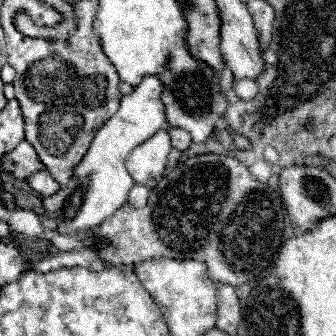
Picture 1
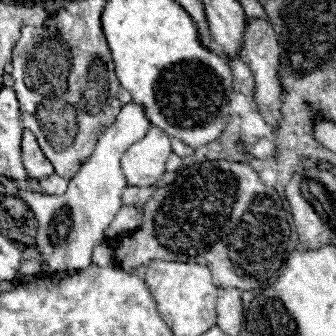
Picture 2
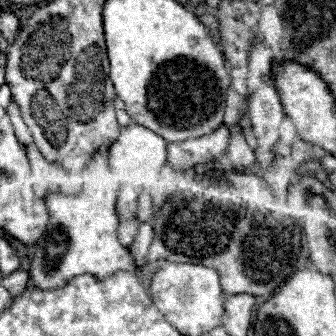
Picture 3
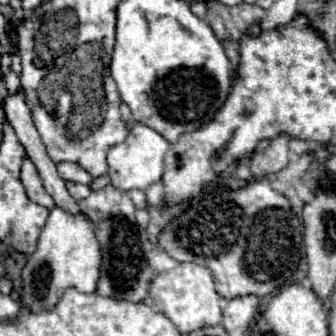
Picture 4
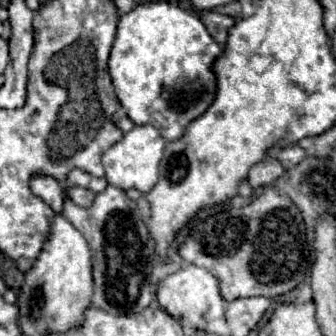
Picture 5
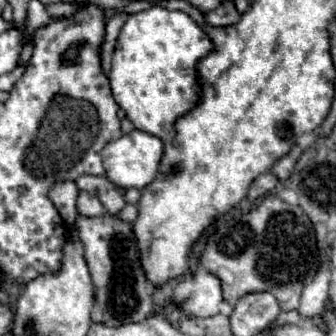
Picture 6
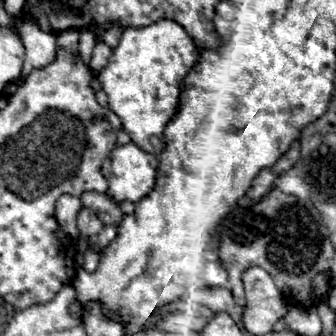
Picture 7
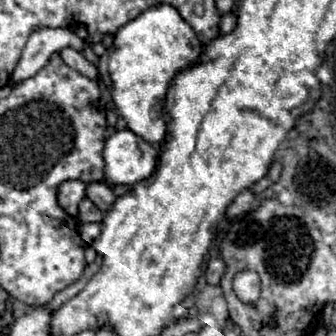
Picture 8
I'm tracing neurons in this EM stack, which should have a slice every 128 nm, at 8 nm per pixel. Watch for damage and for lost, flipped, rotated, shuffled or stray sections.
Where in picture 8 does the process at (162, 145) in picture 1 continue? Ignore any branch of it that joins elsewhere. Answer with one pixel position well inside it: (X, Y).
(129, 159)

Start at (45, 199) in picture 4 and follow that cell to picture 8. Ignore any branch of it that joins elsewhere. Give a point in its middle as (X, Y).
(70, 193)

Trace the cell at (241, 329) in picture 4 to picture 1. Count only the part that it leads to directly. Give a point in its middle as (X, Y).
(229, 307)

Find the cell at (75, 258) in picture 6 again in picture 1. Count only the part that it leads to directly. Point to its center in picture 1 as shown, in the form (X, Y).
(100, 185)

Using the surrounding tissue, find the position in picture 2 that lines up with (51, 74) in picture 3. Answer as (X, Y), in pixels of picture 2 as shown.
(56, 75)

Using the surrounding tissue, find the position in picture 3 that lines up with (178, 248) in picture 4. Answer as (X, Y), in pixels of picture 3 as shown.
(183, 249)

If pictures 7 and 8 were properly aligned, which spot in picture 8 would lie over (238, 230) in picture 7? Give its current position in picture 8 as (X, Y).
(228, 239)

